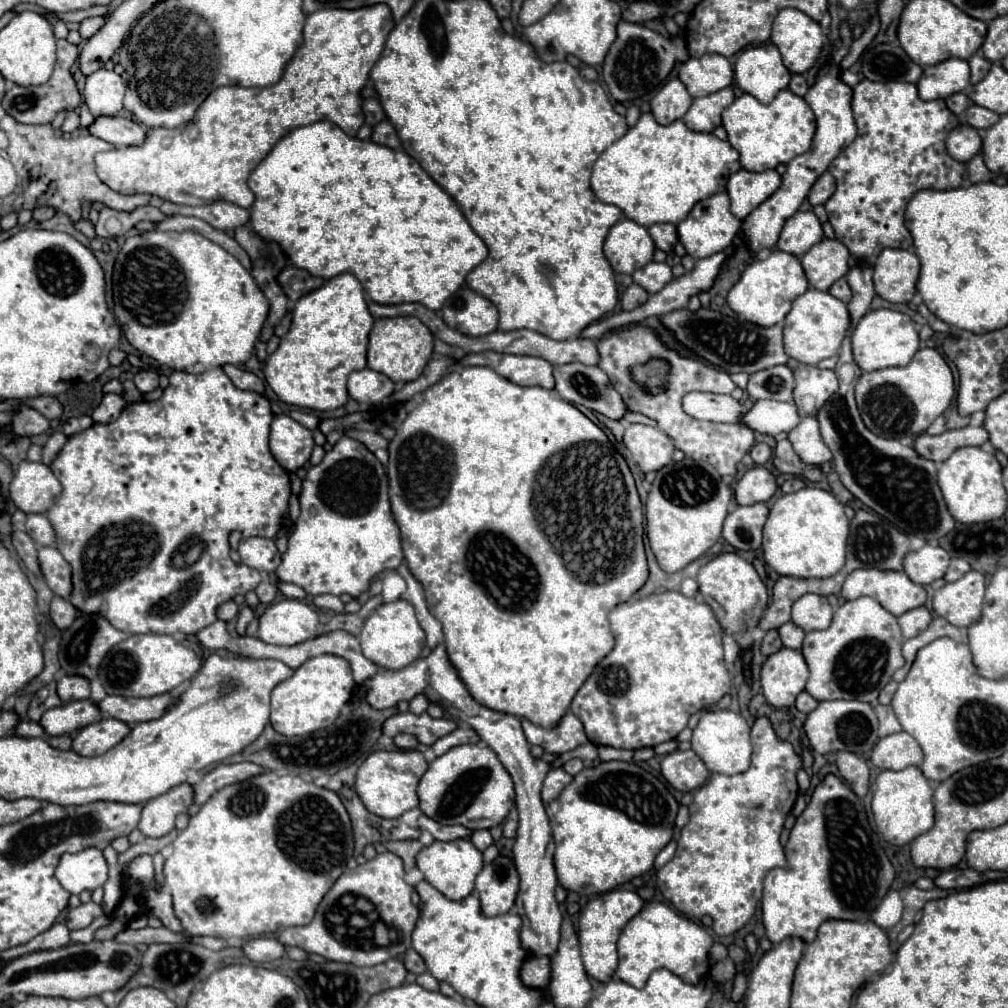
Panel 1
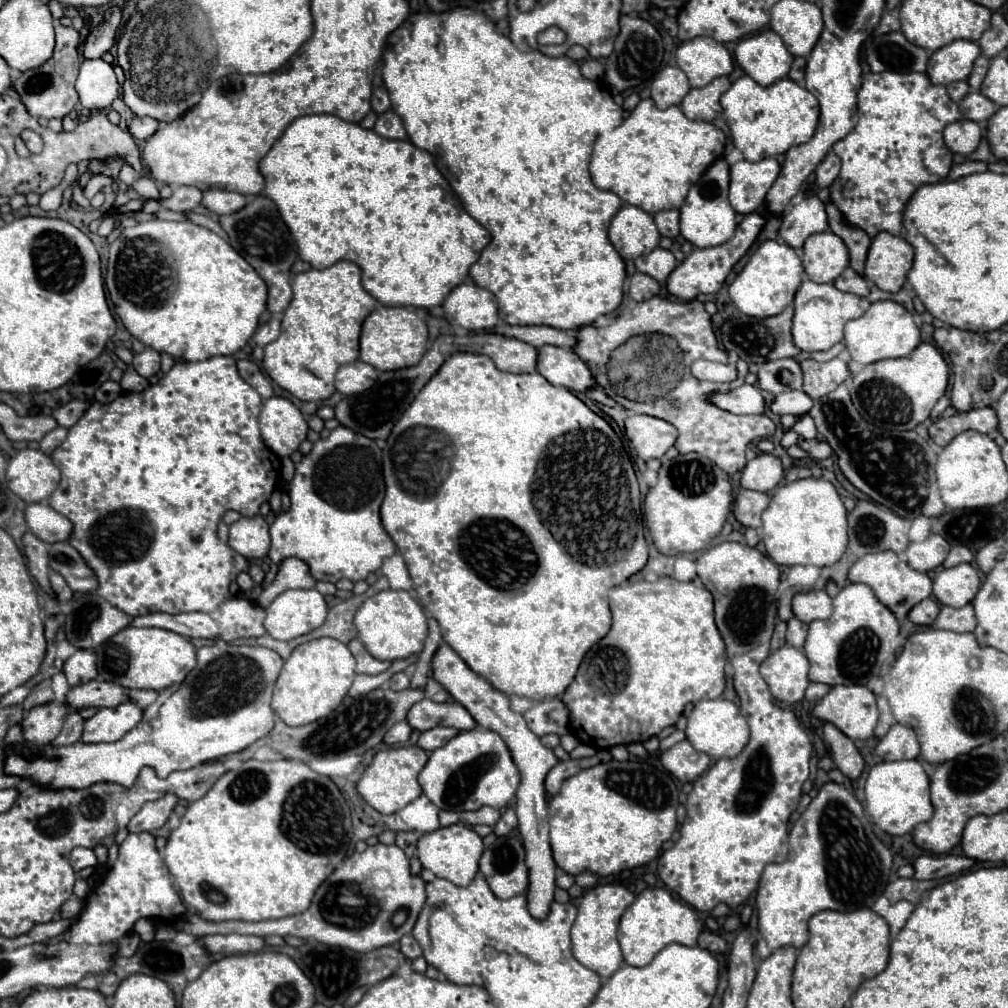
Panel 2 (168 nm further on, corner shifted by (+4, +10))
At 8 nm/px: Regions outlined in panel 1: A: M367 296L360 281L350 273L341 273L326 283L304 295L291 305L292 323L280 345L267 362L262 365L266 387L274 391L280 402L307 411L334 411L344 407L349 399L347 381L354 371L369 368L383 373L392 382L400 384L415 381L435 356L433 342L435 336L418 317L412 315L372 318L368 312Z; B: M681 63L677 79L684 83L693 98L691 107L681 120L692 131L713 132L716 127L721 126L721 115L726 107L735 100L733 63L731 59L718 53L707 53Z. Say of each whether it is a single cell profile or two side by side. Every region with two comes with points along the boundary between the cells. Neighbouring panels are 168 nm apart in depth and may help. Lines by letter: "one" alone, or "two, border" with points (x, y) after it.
A: two, border (375, 318), (369, 331), (367, 342), (367, 367)
B: two, border (732, 86), (725, 86), (704, 96), (693, 98)

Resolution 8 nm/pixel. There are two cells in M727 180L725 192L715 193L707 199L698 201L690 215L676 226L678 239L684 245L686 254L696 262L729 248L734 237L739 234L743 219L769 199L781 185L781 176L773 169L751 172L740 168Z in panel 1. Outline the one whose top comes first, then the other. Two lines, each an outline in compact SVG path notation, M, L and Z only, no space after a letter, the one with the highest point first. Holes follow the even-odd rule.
M740 168L727 180L725 192L731 202L730 212L741 220L769 199L781 185L781 176L773 169L751 172Z
M727 192L715 193L707 199L698 201L690 211L690 215L676 226L678 239L684 245L686 254L690 255L696 262L726 250L733 243L734 237L739 234L743 220L737 219L730 212L730 204Z

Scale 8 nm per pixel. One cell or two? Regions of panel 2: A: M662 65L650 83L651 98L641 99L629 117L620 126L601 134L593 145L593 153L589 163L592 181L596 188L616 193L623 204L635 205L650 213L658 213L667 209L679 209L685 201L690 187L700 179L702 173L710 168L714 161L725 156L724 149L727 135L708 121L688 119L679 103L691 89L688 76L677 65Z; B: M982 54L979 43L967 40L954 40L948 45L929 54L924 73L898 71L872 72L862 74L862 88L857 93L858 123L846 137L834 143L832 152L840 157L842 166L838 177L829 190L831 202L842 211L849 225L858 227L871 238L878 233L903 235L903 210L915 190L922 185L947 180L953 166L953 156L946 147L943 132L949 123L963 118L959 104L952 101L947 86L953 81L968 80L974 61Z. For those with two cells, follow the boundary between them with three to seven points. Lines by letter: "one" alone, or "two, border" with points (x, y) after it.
A: two, border (651, 98), (659, 108), (666, 108), (672, 104), (678, 105)
B: two, border (925, 72), (933, 84), (944, 84), (946, 86)

